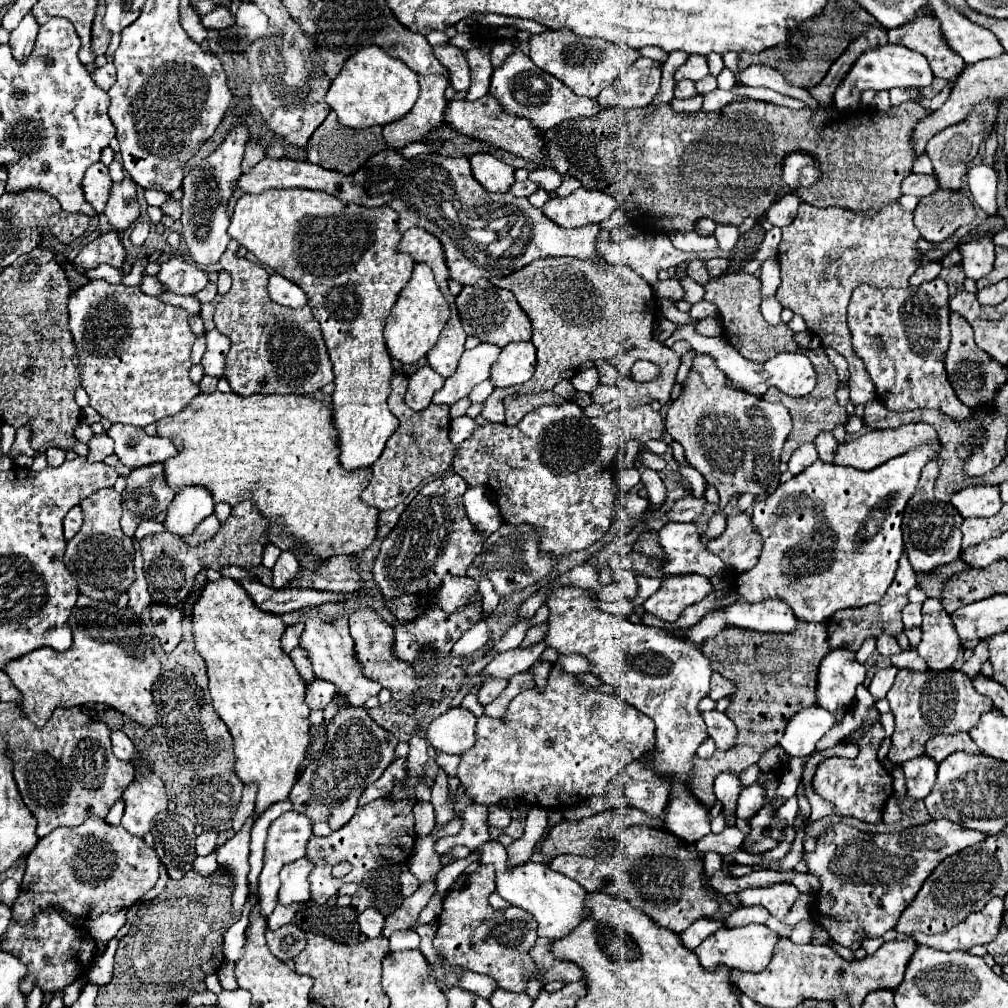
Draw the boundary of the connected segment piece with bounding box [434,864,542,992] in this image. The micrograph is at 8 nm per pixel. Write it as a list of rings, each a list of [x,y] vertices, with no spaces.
[[[480,864],[476,872],[468,876],[468,886],[458,892],[450,892],[444,900],[444,910],[438,918],[438,932],[434,938],[434,948],[440,956],[444,976],[438,984],[440,990],[446,988],[446,970],[464,968],[478,974],[492,976],[502,990],[524,992],[528,980],[538,978],[542,970],[530,958],[530,948],[536,944],[536,920],[520,908],[508,906],[504,910],[494,910],[488,896],[496,890],[494,866]]]

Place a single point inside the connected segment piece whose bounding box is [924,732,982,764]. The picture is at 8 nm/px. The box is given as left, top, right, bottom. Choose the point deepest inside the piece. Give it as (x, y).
(939, 747)

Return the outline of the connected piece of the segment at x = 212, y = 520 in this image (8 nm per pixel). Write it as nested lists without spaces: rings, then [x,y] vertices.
[[[212,514],[212,516],[208,516],[206,520],[202,520],[198,526],[196,526],[196,530],[186,538],[186,542],[188,544],[200,544],[200,542],[204,542],[204,540],[208,540],[208,538],[212,538],[214,534],[216,534],[216,530],[218,530],[218,518]]]

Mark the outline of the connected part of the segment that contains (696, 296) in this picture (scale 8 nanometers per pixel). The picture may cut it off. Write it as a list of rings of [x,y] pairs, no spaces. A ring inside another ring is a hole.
[[[684,276],[684,278],[680,278],[680,282],[682,282],[683,284],[684,301],[694,305],[700,302],[700,300],[703,300],[705,292],[702,292],[701,286],[695,280],[692,280],[690,276]],[[686,287],[689,288],[691,291],[686,291]]]

